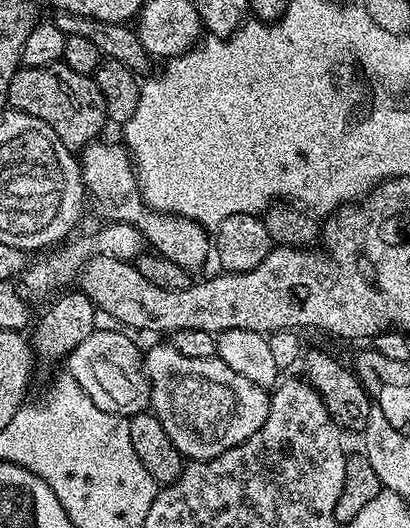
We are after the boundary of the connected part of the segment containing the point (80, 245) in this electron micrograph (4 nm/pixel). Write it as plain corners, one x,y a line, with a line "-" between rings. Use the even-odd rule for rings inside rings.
115,221
103,225
104,228
86,236
77,235
63,246
57,247
37,261
31,261
21,273
21,289
29,296
44,296
49,290
54,290
69,282
79,273
83,263
96,256
118,258
133,261
145,249
146,241
139,229
124,221
-
80,236
80,237
79,237
-
77,239
77,240
76,240
-
32,295
32,296
31,296

